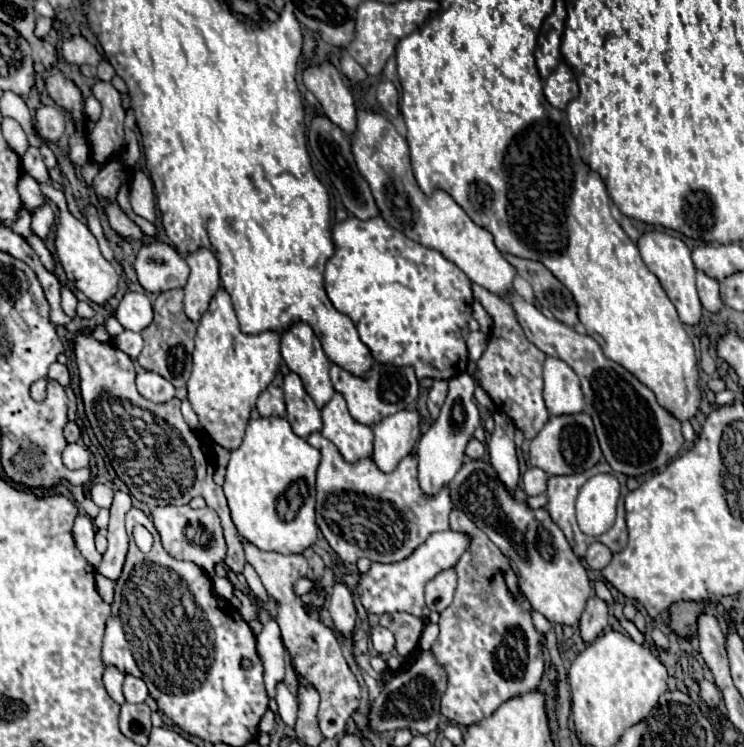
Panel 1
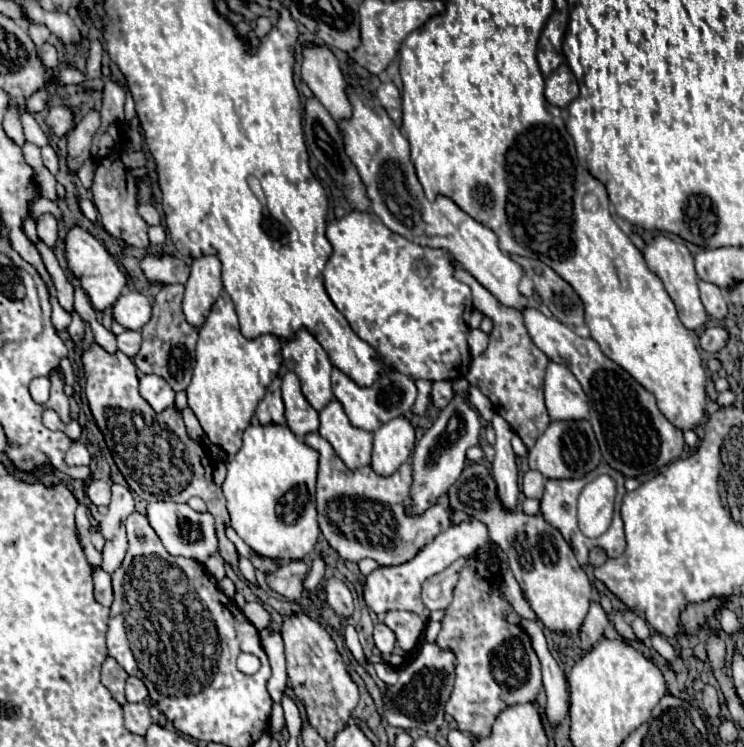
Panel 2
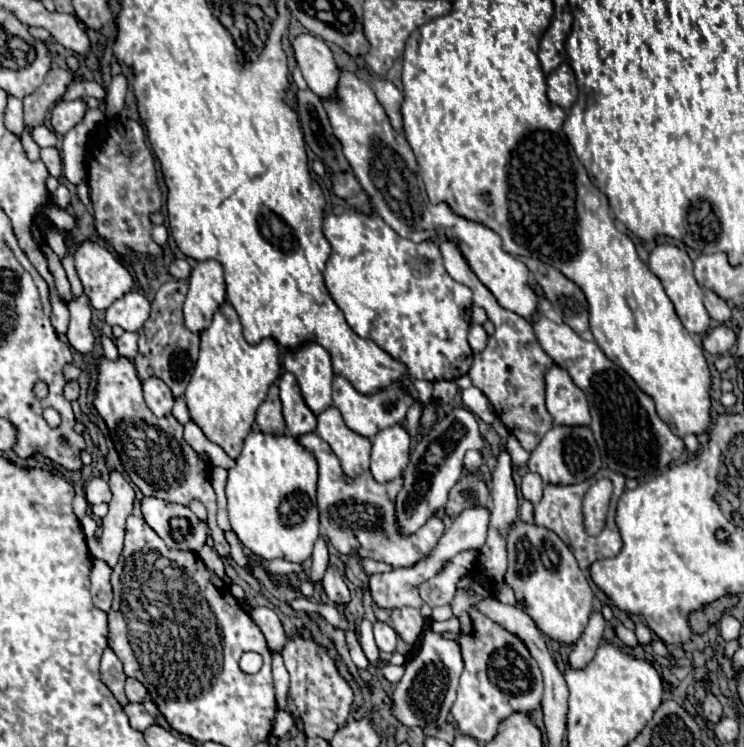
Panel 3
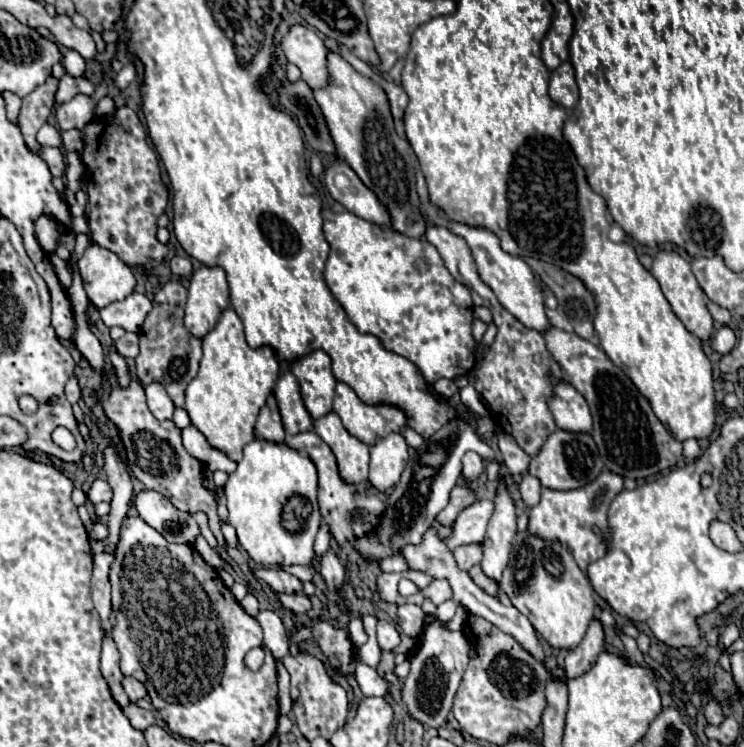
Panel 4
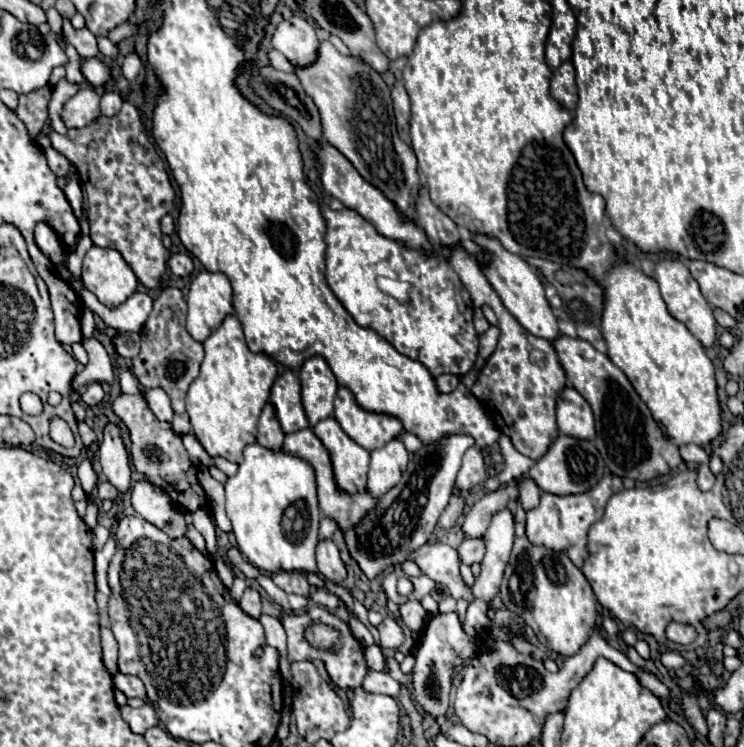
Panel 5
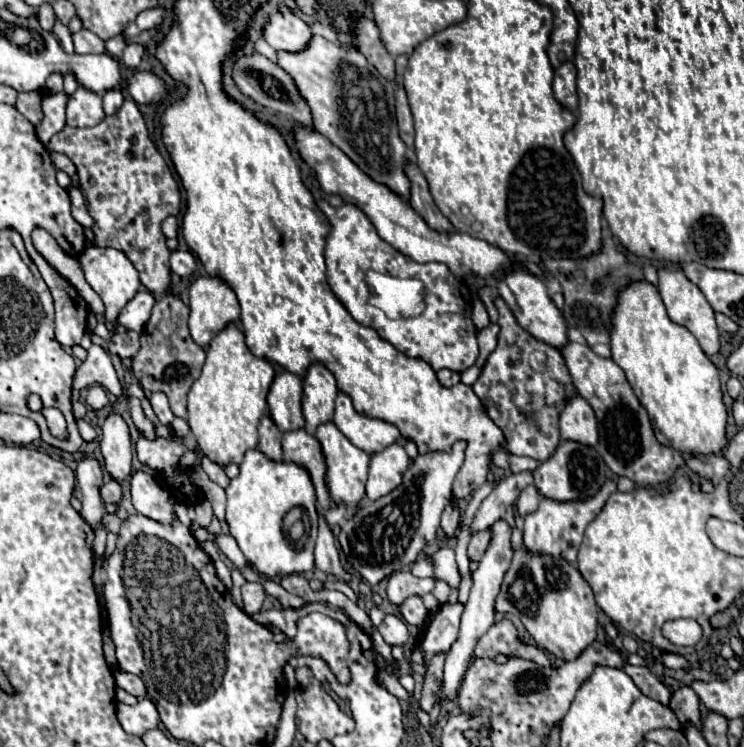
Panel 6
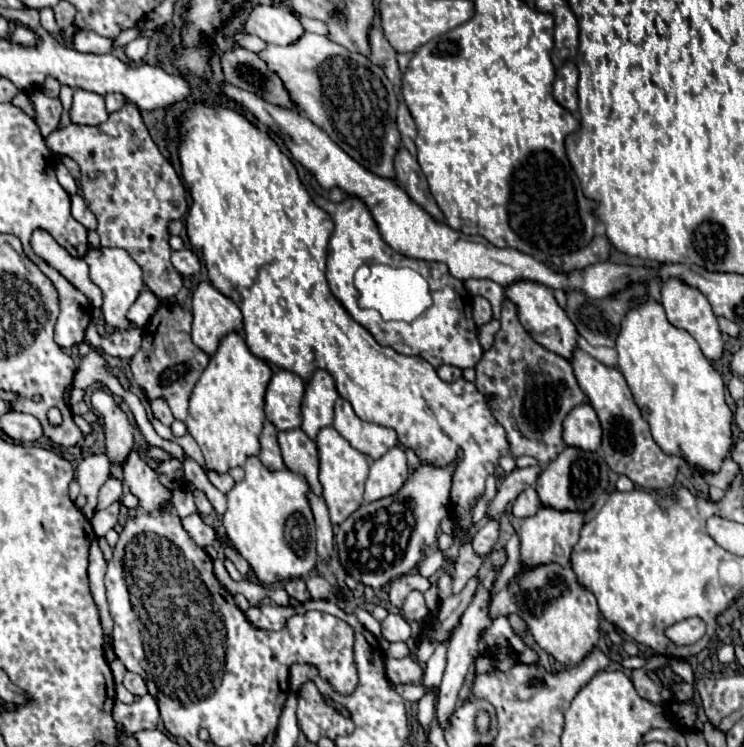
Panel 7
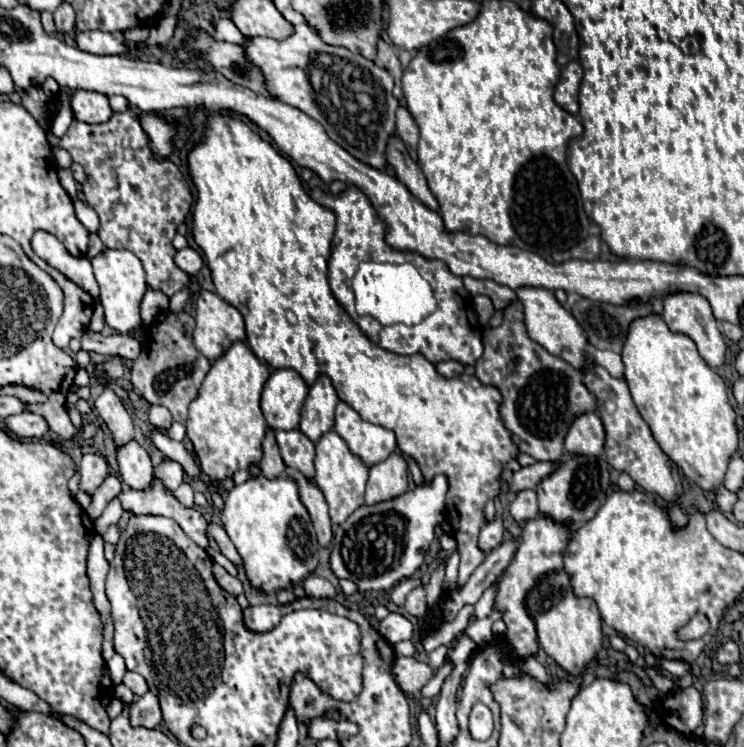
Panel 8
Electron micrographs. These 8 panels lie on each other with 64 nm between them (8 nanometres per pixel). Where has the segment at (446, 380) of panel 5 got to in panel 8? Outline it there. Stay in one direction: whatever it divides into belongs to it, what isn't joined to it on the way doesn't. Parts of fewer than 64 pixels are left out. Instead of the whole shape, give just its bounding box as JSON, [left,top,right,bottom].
[436,360,464,378]

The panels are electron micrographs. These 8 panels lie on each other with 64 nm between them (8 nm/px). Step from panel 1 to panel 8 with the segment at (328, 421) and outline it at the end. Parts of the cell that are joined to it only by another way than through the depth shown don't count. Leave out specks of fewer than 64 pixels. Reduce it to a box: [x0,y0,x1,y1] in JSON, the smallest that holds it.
[314,432,368,524]

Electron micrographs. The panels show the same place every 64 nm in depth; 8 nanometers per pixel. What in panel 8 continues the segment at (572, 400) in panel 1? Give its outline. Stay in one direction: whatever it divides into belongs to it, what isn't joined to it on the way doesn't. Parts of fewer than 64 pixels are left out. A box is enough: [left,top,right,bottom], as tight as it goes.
[564,412,604,456]

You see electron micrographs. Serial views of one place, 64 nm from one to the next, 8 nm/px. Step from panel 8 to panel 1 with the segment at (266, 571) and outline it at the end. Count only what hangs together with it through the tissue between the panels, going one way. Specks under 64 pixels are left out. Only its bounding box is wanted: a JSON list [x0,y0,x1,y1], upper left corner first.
[224,416,320,554]

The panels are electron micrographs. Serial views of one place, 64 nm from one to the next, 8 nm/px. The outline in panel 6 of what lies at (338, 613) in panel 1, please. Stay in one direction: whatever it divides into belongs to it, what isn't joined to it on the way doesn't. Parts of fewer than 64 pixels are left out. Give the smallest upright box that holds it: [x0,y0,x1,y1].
[316,516,351,583]

